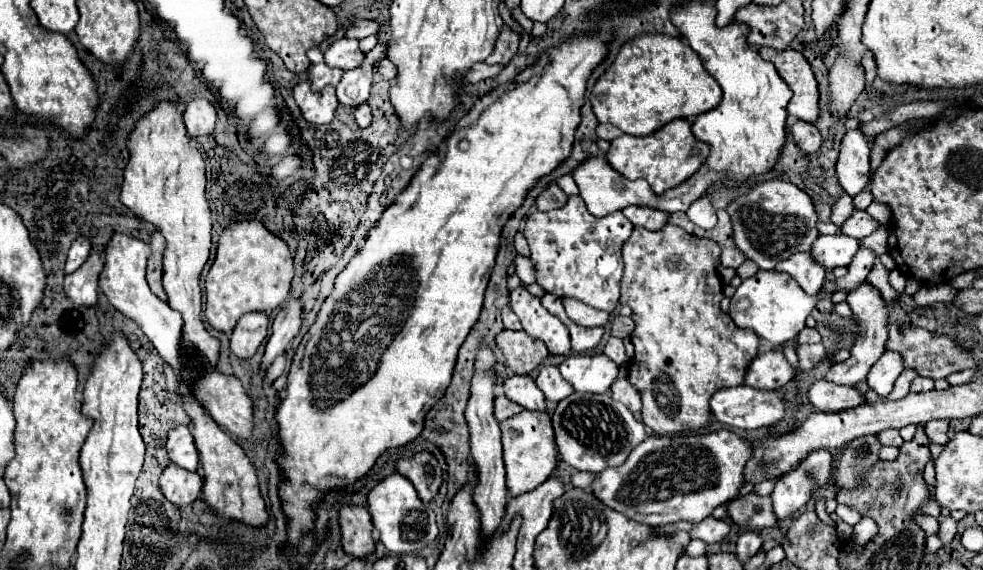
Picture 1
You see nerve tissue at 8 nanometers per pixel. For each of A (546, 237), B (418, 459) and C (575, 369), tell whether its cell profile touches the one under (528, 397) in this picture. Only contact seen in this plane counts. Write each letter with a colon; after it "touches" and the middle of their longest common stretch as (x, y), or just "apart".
A: apart
B: apart
C: apart

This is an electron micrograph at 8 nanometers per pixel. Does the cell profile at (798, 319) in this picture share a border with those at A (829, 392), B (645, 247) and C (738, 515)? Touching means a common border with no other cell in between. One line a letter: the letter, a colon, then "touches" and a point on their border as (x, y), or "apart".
A: apart
B: touches (742, 328)
C: apart

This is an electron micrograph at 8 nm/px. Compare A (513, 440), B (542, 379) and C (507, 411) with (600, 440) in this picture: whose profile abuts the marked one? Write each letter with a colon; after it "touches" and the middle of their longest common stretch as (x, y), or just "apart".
A: touches (553, 437)
B: touches (565, 396)
C: apart

